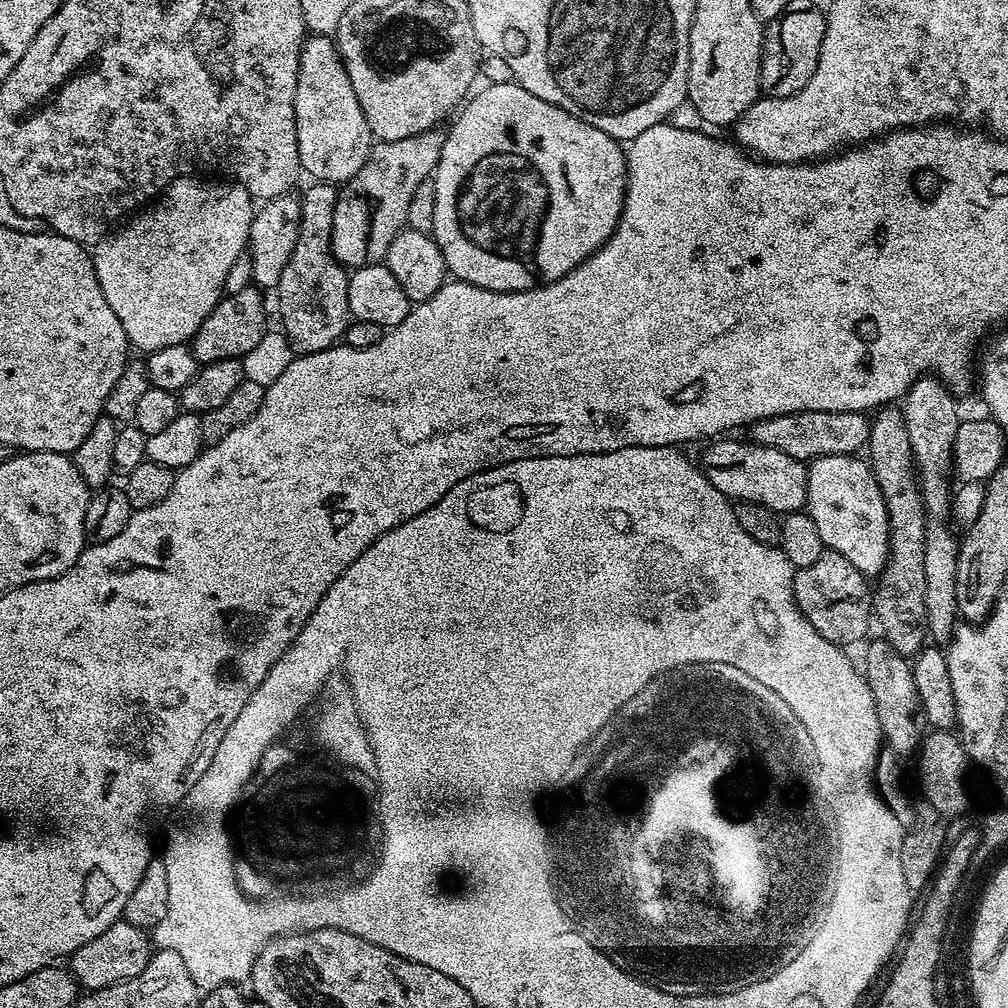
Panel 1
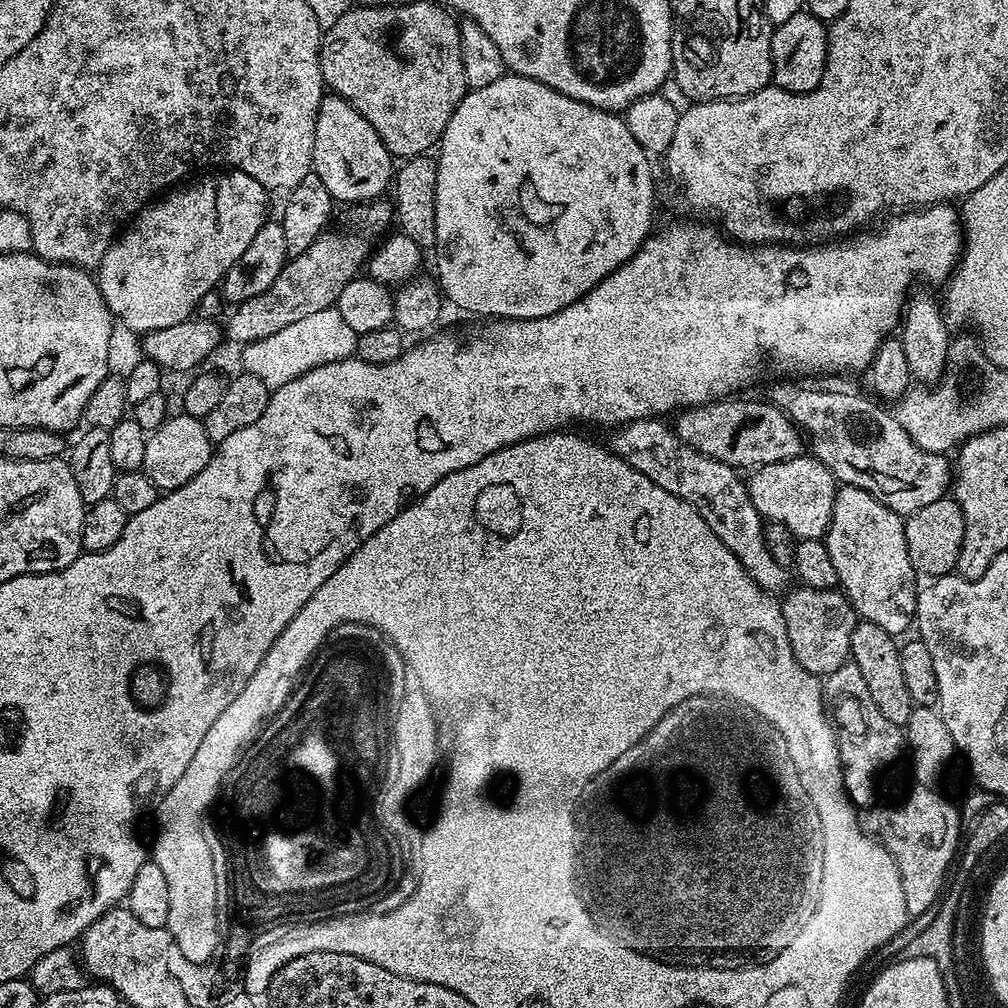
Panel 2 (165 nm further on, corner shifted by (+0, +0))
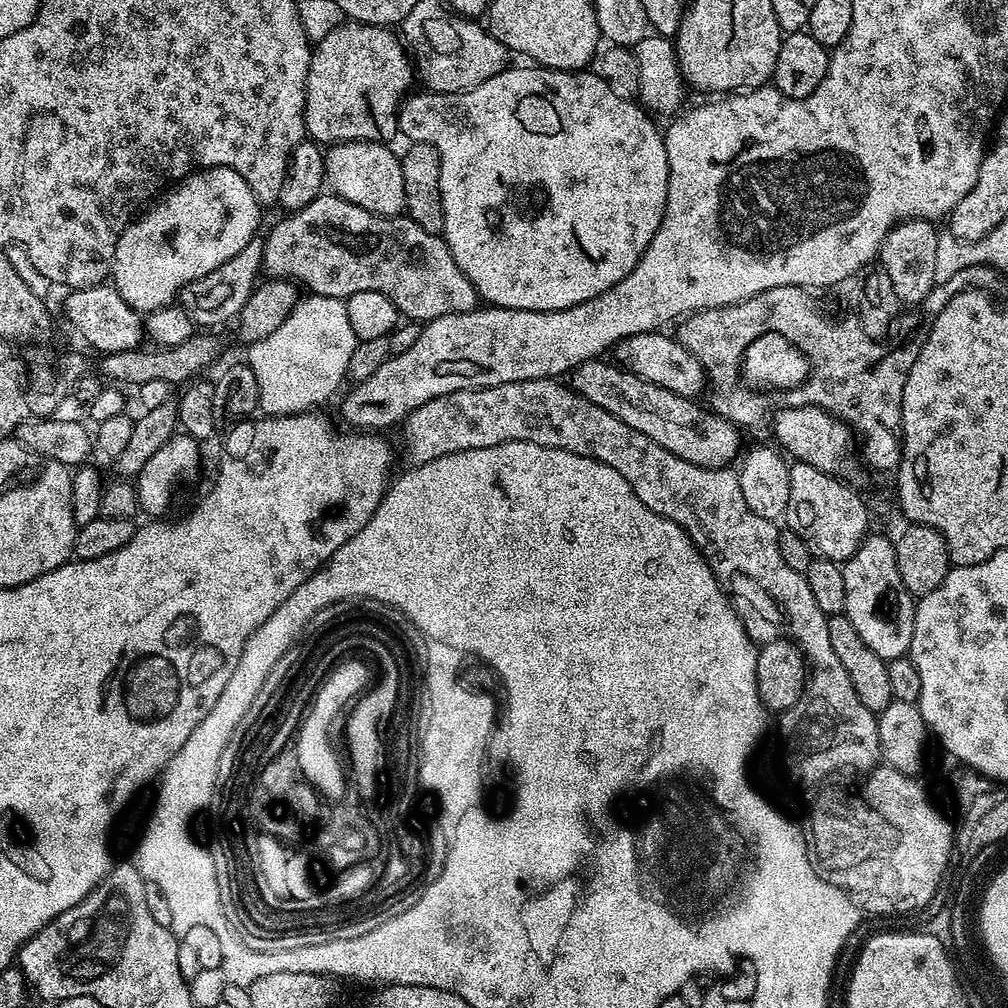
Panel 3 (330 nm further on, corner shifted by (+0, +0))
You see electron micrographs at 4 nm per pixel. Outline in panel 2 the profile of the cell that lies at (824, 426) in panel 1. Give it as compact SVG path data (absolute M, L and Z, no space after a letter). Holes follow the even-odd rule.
M744 398L711 400L708 404L699 404L697 408L683 409L675 417L674 431L682 442L706 454L706 458L726 462L737 470L755 470L805 455L806 437L782 409L764 398L740 399Z

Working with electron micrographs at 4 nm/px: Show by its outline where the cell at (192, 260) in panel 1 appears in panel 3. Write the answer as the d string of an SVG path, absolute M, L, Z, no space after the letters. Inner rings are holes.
M201 168L169 187L148 210L145 216L137 215L118 238L110 277L118 294L122 294L125 302L141 314L169 307L188 285L210 274L210 270L218 270L218 266L222 266L222 262L230 262L246 242L257 239L262 205L238 170Z

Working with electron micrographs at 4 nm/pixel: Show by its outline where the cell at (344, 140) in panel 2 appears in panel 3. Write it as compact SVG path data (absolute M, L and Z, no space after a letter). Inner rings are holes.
M355 140L331 145L324 154L324 174L327 187L335 195L341 196L346 202L354 202L354 206L362 206L362 210L370 210L376 216L399 216L404 212L406 185L402 183L400 156L392 153L384 142Z

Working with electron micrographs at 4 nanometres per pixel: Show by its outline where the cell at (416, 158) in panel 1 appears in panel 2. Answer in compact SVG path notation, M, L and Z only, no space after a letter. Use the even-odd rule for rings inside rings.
M377 198L353 204L348 211L348 229L345 232L325 232L315 240L305 252L291 257L285 264L282 274L274 278L270 290L235 305L227 317L226 336L237 346L253 344L270 334L278 334L282 326L290 326L315 314L317 310L326 310L335 305L338 294L342 294L346 282L357 279L367 265L370 255L368 240L375 241L385 235L384 228L393 227L394 208L387 199Z

